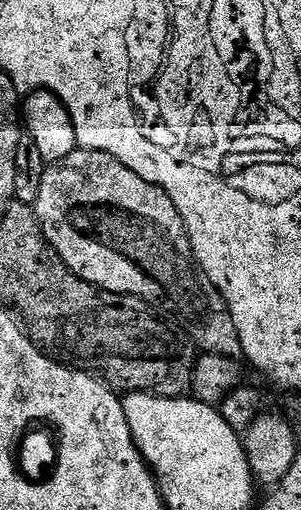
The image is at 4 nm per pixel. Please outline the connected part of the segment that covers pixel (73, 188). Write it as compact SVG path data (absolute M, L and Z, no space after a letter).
M77 147L72 154L68 154L68 158L64 158L60 163L51 164L47 167L44 174L44 182L40 182L40 194L32 207L38 216L46 241L53 246L58 257L66 263L67 268L78 279L121 296L135 296L138 300L144 301L145 304L150 305L161 315L169 318L178 327L183 328L189 334L191 340L194 341L194 347L203 353L211 352L212 354L233 356L235 358L242 356L240 334L236 334L236 322L232 322L230 308L224 302L220 290L216 290L216 286L210 281L208 274L204 274L204 270L199 266L196 254L192 250L190 235L184 226L184 218L180 218L180 210L176 210L176 202L172 202L172 198L168 198L168 194L161 184L144 182L144 178L140 178L140 174L128 170L128 166L124 166L124 162L116 162L116 158L112 158L112 154L104 154L100 150L88 150L87 148Z

